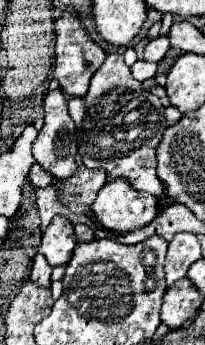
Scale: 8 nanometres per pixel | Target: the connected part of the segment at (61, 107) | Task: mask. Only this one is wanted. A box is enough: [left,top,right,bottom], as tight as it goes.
[33,89,77,181]

